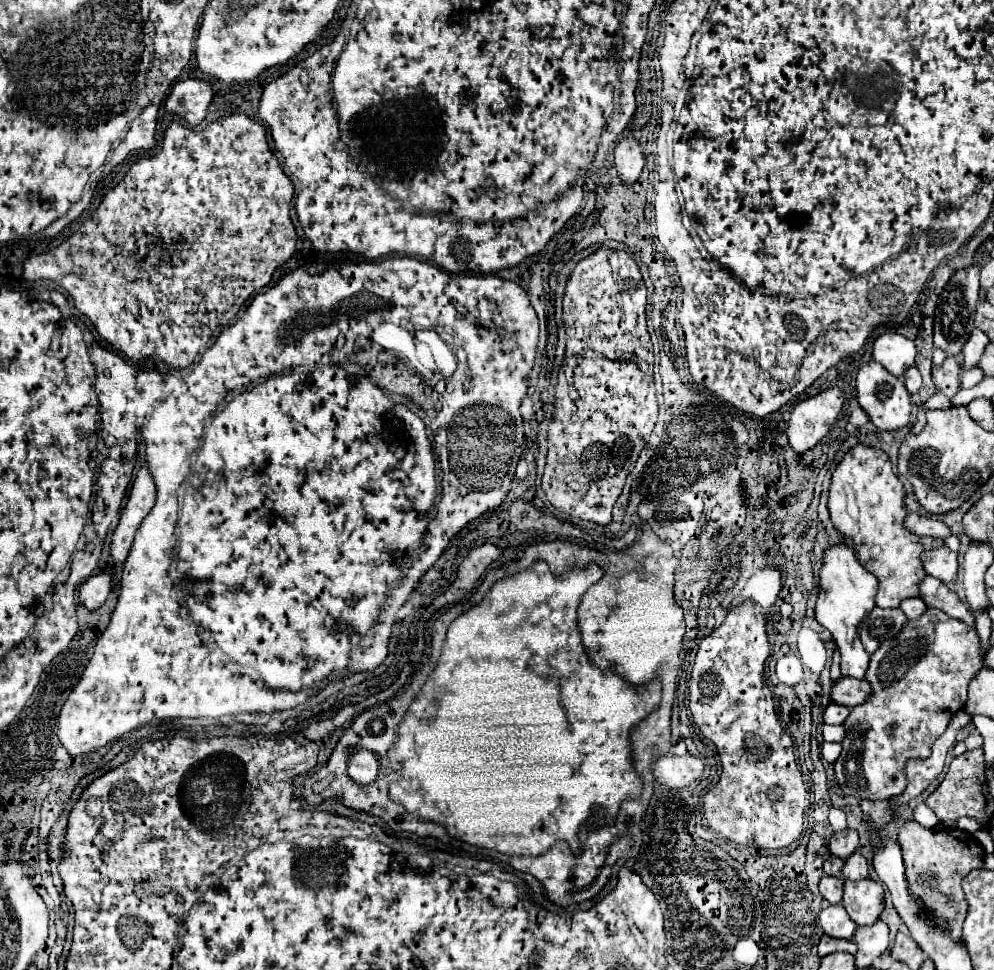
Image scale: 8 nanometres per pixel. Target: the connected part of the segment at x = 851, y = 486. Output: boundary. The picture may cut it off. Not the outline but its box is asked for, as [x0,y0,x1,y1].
[828,445,944,607]

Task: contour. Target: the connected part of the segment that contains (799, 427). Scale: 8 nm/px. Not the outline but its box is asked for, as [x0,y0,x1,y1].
[786,387,844,455]

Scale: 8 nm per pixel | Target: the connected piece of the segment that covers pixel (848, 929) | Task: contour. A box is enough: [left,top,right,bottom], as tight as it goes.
[820,905,858,939]

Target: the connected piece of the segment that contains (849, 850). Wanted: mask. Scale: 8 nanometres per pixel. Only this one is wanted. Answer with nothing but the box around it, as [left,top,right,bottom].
[828,829,858,859]

